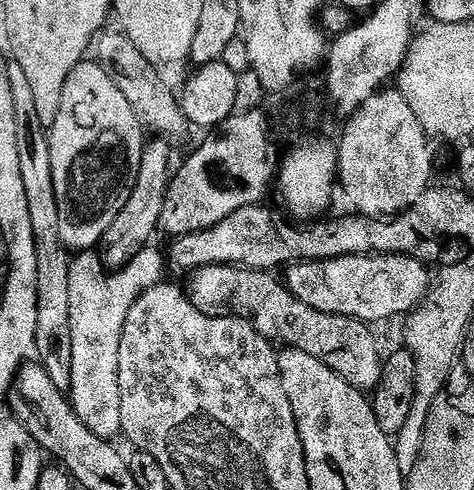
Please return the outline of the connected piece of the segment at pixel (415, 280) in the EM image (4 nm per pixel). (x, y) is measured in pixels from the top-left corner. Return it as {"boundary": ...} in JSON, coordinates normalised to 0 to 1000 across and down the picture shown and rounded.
{"boundary":[[[736,518],[730,527],[686,527],[681,535],[624,537],[601,553],[601,590],[650,629],[791,661],[821,649],[846,651],[901,610],[911,559],[899,551],[892,537],[850,518]]]}

